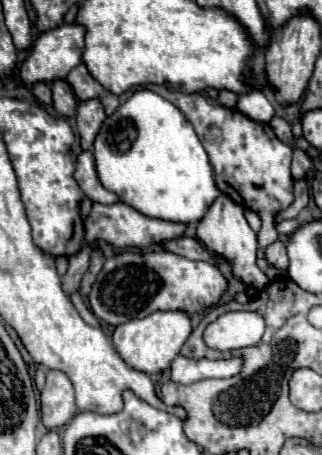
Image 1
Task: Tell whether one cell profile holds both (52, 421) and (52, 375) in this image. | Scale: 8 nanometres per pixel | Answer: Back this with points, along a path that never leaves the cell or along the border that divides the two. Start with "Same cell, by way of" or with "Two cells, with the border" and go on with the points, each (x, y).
Same cell, by way of (51, 398)

